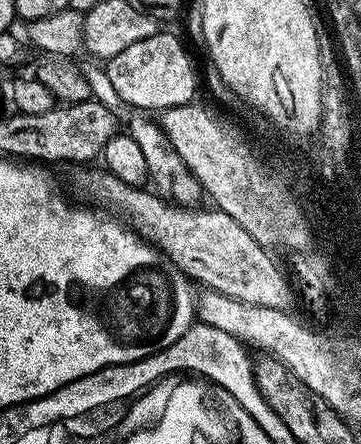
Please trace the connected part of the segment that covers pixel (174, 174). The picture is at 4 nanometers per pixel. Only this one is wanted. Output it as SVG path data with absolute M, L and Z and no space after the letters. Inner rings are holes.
M87 59L87 62L82 62L81 68L85 79L89 82L89 91L92 98L107 107L115 115L116 121L125 132L133 139L137 139L137 147L141 147L141 152L145 159L145 167L147 168L147 176L154 192L179 207L194 206L198 202L195 200L201 197L198 179L191 174L189 167L182 161L181 155L177 155L173 143L166 137L160 122L155 119L150 121L147 118L150 116L146 112L134 109L133 106L123 102L121 95L117 95L113 82L109 79L106 64L100 63L95 59Z

